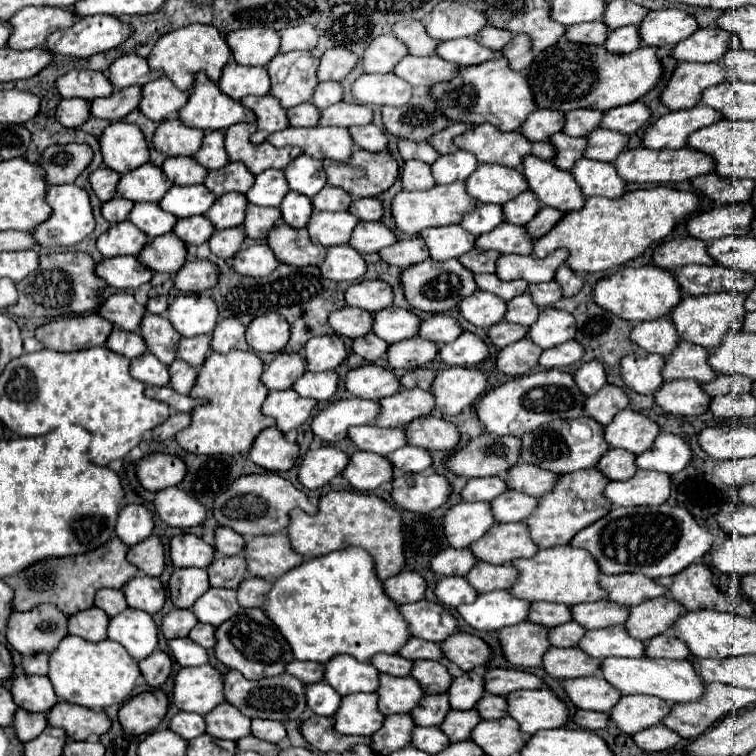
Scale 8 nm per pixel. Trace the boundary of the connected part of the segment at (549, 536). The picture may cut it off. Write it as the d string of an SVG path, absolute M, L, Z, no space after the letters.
M585 469L561 475L553 489L547 491L543 497L539 497L537 509L523 521L531 533L531 539L537 547L557 547L567 545L571 537L591 525L591 521L597 521L603 517L603 513L609 513L611 503L603 497L603 489L607 485L607 477L599 473L597 469Z

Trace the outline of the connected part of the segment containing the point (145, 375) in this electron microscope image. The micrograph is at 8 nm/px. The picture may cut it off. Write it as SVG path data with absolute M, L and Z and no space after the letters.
M143 353L131 359L131 377L139 379L145 385L157 385L157 387L169 385L167 367L159 363L151 353Z

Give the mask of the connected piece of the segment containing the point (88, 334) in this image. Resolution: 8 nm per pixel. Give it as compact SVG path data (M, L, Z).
M97 313L89 315L71 315L53 319L35 331L35 339L41 341L47 349L59 353L81 351L97 345L105 345L113 325Z

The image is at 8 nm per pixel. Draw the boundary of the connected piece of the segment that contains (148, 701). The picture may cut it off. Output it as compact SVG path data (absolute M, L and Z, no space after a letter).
M149 689L123 703L119 709L119 723L129 735L143 735L153 731L167 713L167 697L159 689Z

